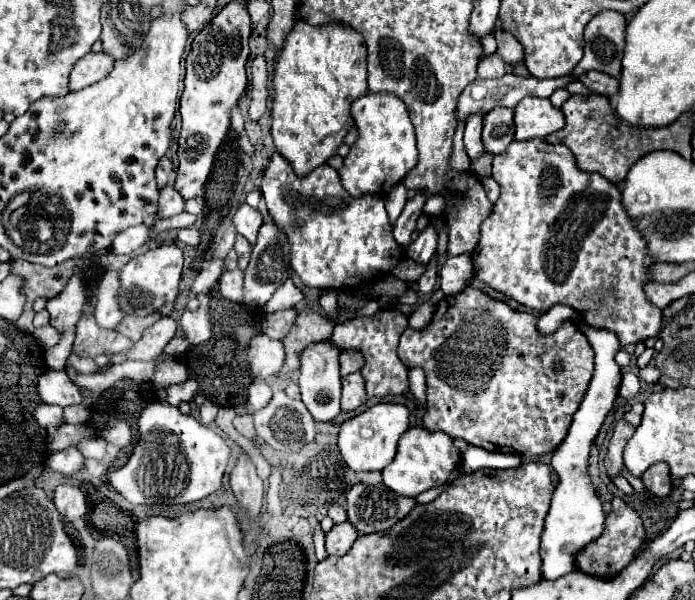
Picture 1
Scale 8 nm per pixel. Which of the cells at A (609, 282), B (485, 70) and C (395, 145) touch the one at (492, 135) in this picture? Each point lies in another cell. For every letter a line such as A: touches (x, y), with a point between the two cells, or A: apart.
A: touches (504, 149)
B: apart
C: apart

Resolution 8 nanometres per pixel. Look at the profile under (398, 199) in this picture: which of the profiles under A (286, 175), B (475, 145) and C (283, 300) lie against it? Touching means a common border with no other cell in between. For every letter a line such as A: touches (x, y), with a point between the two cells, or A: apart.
A: touches (387, 214)
B: apart
C: apart

